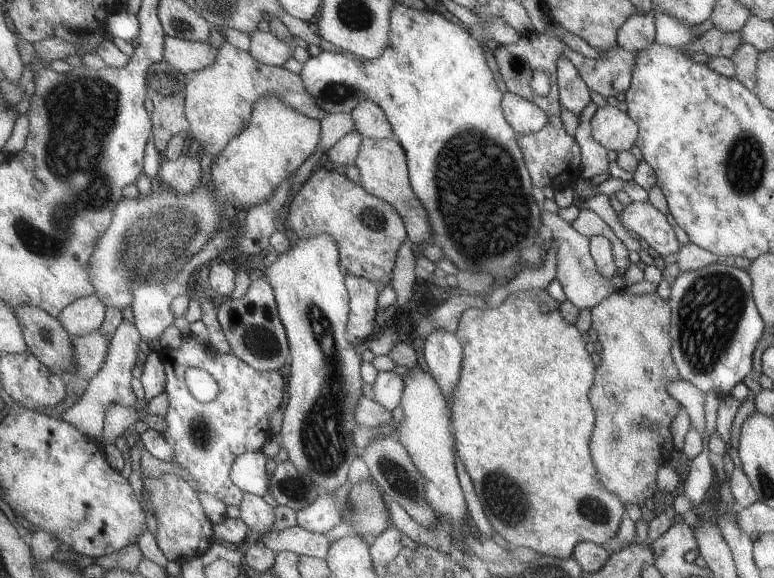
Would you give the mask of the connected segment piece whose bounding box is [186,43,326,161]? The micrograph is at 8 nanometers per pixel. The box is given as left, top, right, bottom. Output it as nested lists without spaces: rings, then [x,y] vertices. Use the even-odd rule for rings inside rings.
[[[228,43],[217,49],[214,64],[187,73],[186,76],[186,115],[191,124],[188,135],[198,141],[201,153],[208,154],[212,161],[220,156],[224,146],[228,145],[232,138],[238,136],[250,124],[252,110],[262,98],[276,96],[300,114],[313,119],[322,120],[326,116],[319,103],[314,102],[315,96],[308,92],[302,75],[284,67],[258,62],[249,52]]]

